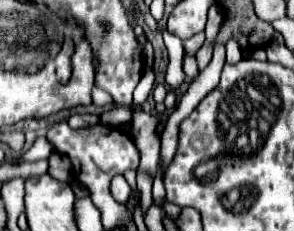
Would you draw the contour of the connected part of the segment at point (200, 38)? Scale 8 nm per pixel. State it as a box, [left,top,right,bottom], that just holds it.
[184,32,204,56]

